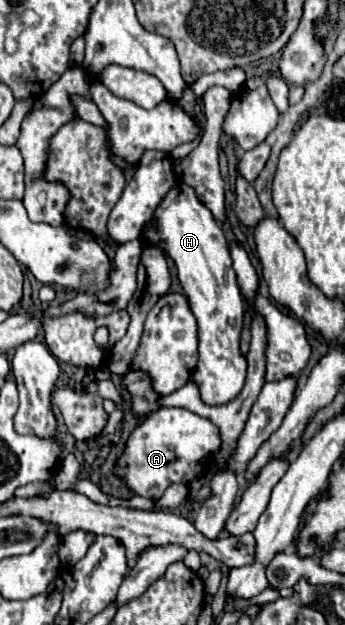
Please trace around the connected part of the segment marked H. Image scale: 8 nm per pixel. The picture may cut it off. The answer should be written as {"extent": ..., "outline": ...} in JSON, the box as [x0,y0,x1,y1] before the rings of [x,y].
{"extent":[143,182,247,406],"outline":[[[179,182],[167,192],[167,196],[155,208],[153,220],[155,222],[145,224],[143,240],[159,246],[167,256],[173,258],[179,270],[179,282],[189,296],[193,314],[197,316],[201,344],[199,364],[191,380],[199,386],[201,400],[207,406],[227,404],[241,392],[247,374],[247,360],[239,350],[245,302],[231,266],[227,238],[213,214],[185,182]]]}

